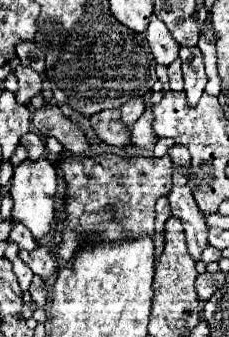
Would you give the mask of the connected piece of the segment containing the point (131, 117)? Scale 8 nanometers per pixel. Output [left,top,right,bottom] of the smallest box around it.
[121,97,145,127]

